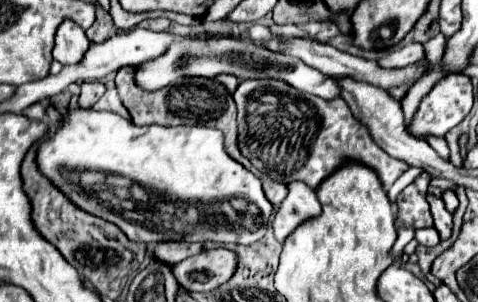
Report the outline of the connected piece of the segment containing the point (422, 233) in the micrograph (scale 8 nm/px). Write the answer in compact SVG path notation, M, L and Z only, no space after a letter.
M424 227L424 229L416 229L416 239L420 245L426 245L426 247L434 247L438 245L440 241L440 235L434 227Z

